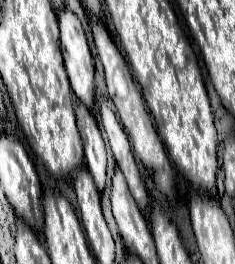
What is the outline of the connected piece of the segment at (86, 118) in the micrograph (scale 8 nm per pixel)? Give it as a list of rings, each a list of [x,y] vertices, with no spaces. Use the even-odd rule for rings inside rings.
[[[76,102],[76,120],[78,120],[78,130],[80,130],[80,136],[84,142],[86,168],[92,174],[96,188],[102,192],[106,186],[106,146],[104,146],[104,140],[100,136],[96,118],[80,102]]]

